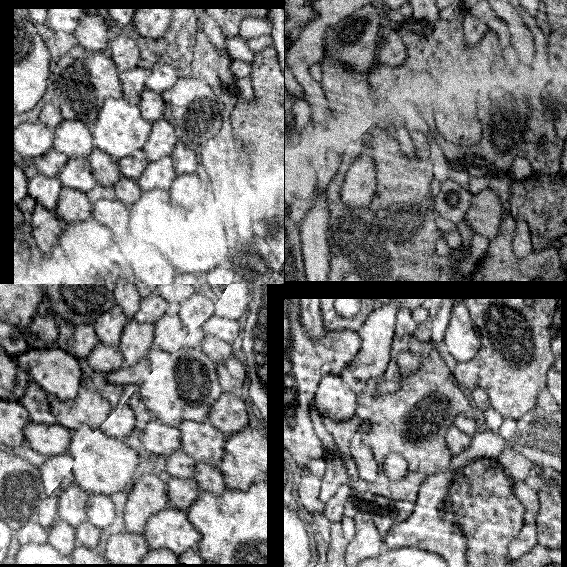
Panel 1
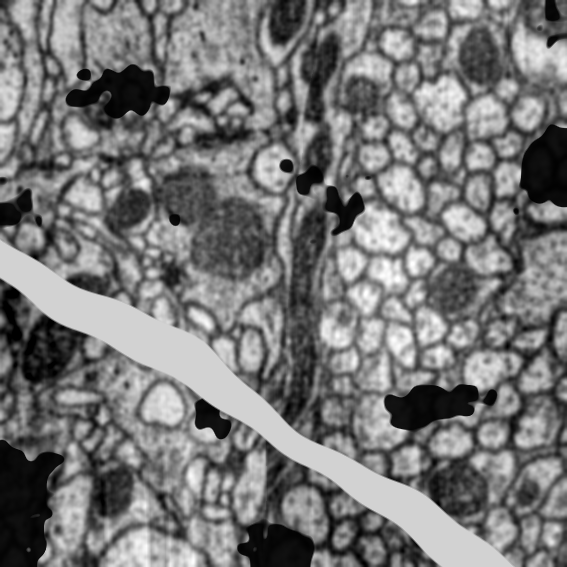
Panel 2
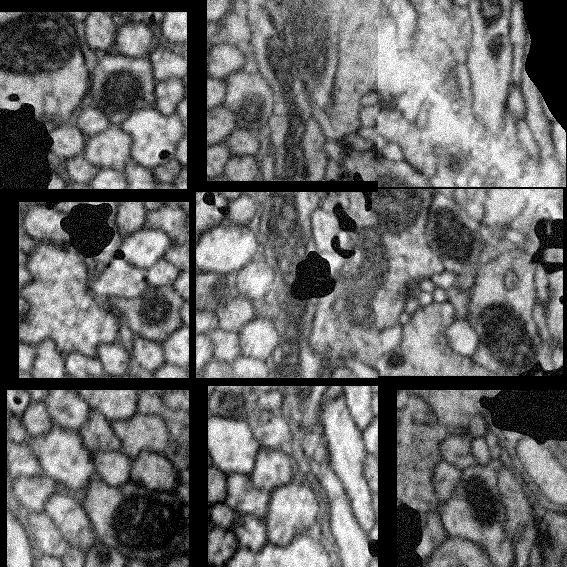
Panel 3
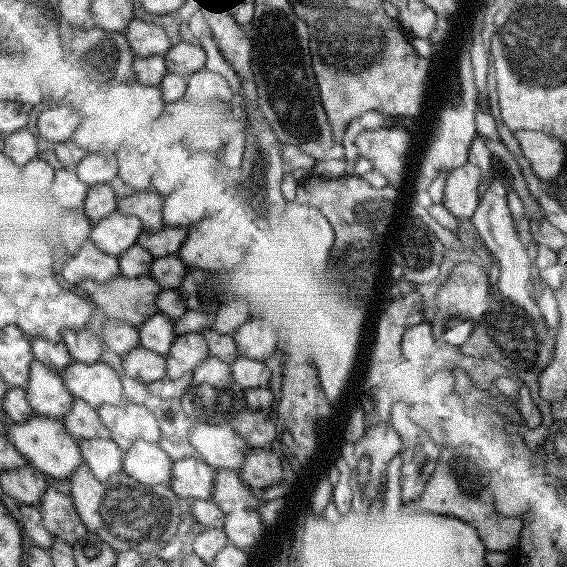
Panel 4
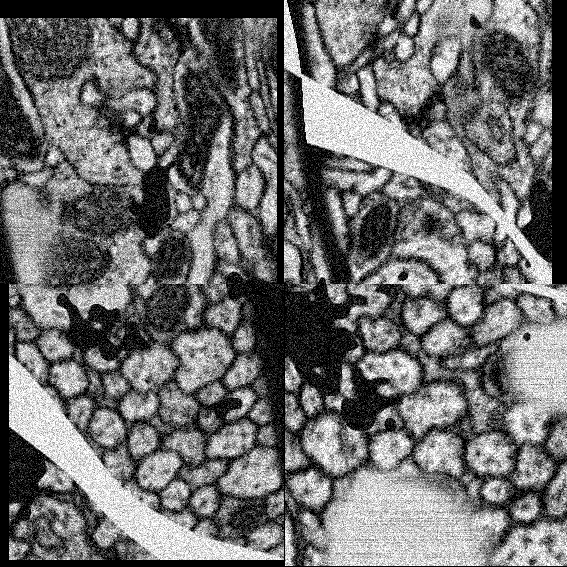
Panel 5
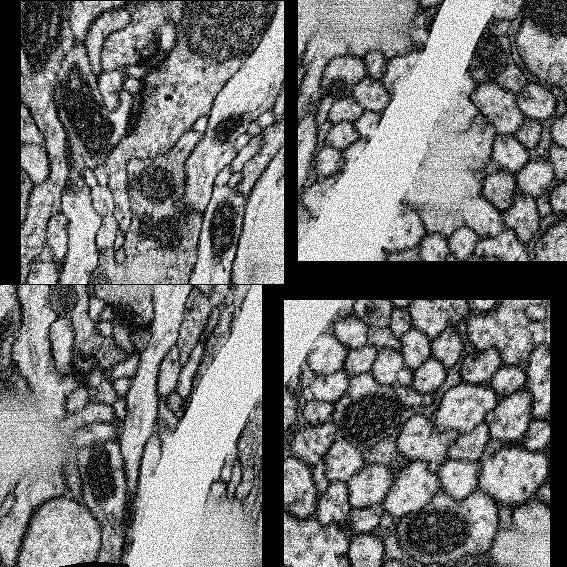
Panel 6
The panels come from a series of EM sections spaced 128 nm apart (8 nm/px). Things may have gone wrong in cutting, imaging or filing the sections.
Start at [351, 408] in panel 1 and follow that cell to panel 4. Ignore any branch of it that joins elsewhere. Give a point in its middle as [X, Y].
[338, 375]

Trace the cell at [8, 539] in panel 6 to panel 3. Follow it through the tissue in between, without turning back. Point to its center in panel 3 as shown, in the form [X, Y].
[476, 513]

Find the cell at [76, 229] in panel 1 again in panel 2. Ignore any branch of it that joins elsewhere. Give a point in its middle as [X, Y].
[460, 221]

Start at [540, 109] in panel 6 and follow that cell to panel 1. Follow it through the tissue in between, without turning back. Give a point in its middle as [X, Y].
[32, 140]

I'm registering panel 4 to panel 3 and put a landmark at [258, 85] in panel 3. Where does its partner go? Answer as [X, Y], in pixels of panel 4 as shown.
[216, 82]

